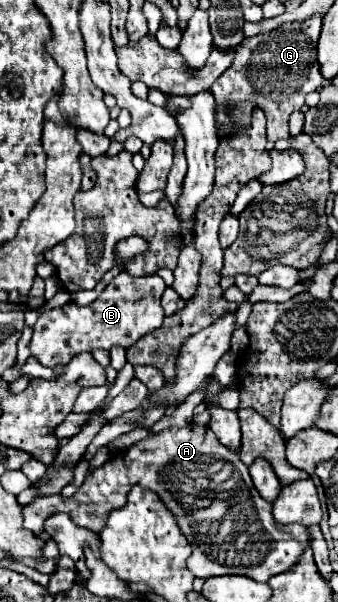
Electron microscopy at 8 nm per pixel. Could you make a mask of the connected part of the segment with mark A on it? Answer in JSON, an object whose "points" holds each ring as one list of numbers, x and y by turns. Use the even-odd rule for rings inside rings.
{"points":[[187,425,181,429,167,429,163,433,151,435,133,447,129,447,123,453,117,453,115,459,109,459,103,467,95,469,91,475,87,475,85,483,77,489,77,493,69,499,63,499,61,495,55,497,37,497,33,503,23,507,23,526,33,533,43,531,43,521,57,511,69,513,71,521,79,527,85,527,93,533,99,533,103,525,107,523,107,517,113,509,119,509,127,501,127,493,133,485,147,487,155,491,161,501,169,507,169,511,175,515,179,521,179,527,187,541,193,547,193,553,187,561,189,571,195,577,209,579,209,577,219,577,219,575,245,575,255,581,267,581,273,575,285,573,293,569,303,551,311,547,311,533,305,525,277,525,273,515,271,515,271,503,267,503,263,497,259,497,257,489,253,487,253,481,249,477,247,465,241,463,237,453,231,453,229,449,223,449,215,433,205,427,205,425]]}

